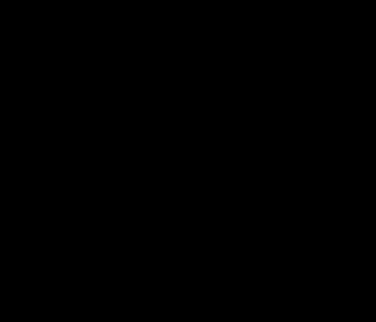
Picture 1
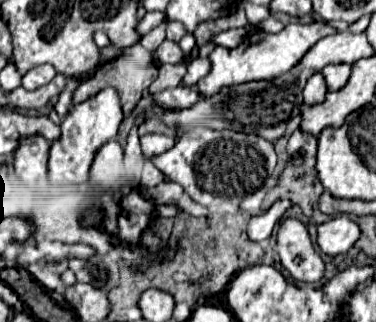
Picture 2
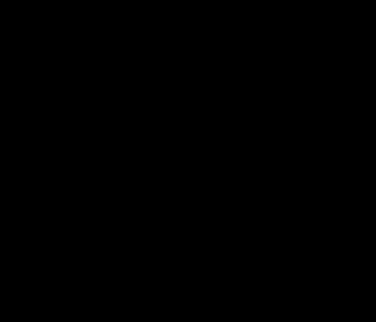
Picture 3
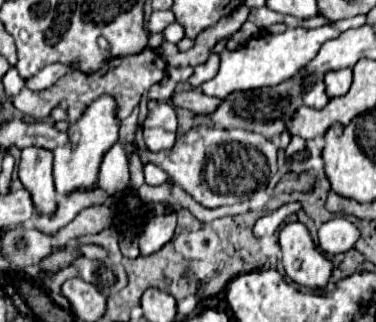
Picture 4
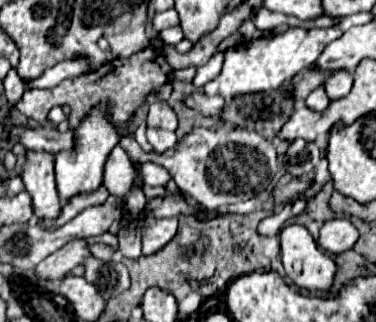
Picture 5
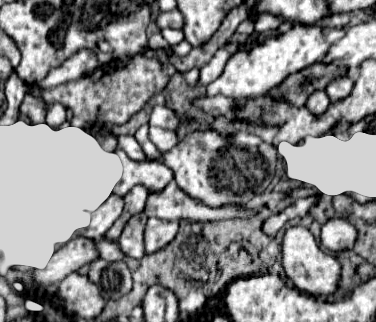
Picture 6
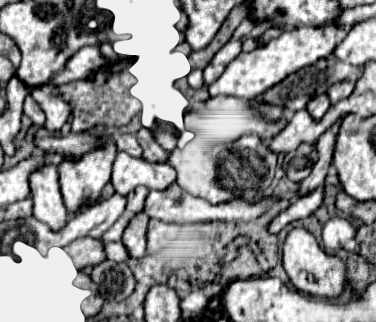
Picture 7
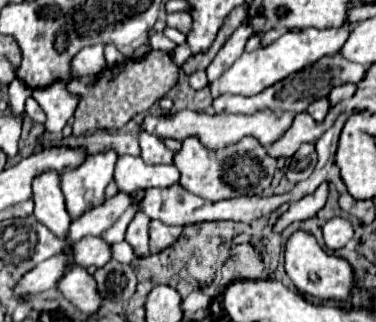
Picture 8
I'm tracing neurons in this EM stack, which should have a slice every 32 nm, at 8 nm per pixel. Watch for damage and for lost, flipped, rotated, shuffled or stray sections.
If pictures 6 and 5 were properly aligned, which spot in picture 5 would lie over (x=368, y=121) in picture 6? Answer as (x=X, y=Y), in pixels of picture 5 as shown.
(x=368, y=121)

